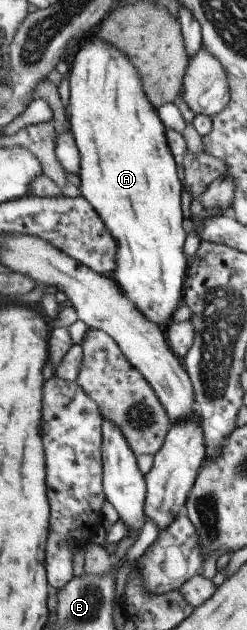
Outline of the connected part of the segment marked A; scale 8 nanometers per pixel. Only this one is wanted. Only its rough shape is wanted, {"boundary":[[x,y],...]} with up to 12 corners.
{"boundary":[[134,66],[65,73],[78,190],[117,288],[165,330],[182,305],[183,188]]}

